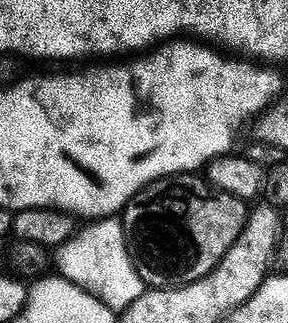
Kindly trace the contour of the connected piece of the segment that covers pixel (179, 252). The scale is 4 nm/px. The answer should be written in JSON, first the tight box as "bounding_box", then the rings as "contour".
{"bounding_box":[123,174,251,289],"contour":[[[173,174],[163,180],[150,183],[138,196],[125,205],[123,223],[131,237],[133,265],[143,273],[150,289],[183,288],[197,283],[220,266],[224,256],[233,246],[249,220],[251,208],[248,203],[213,187],[208,179],[197,174]]]}

